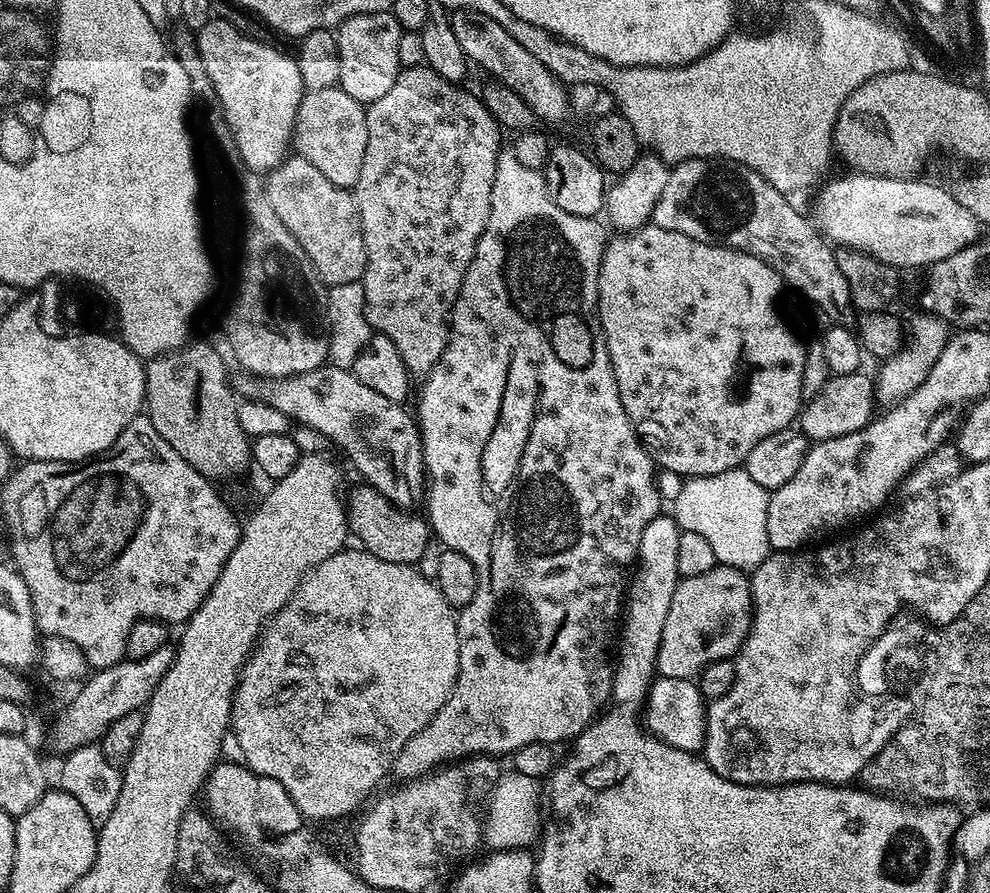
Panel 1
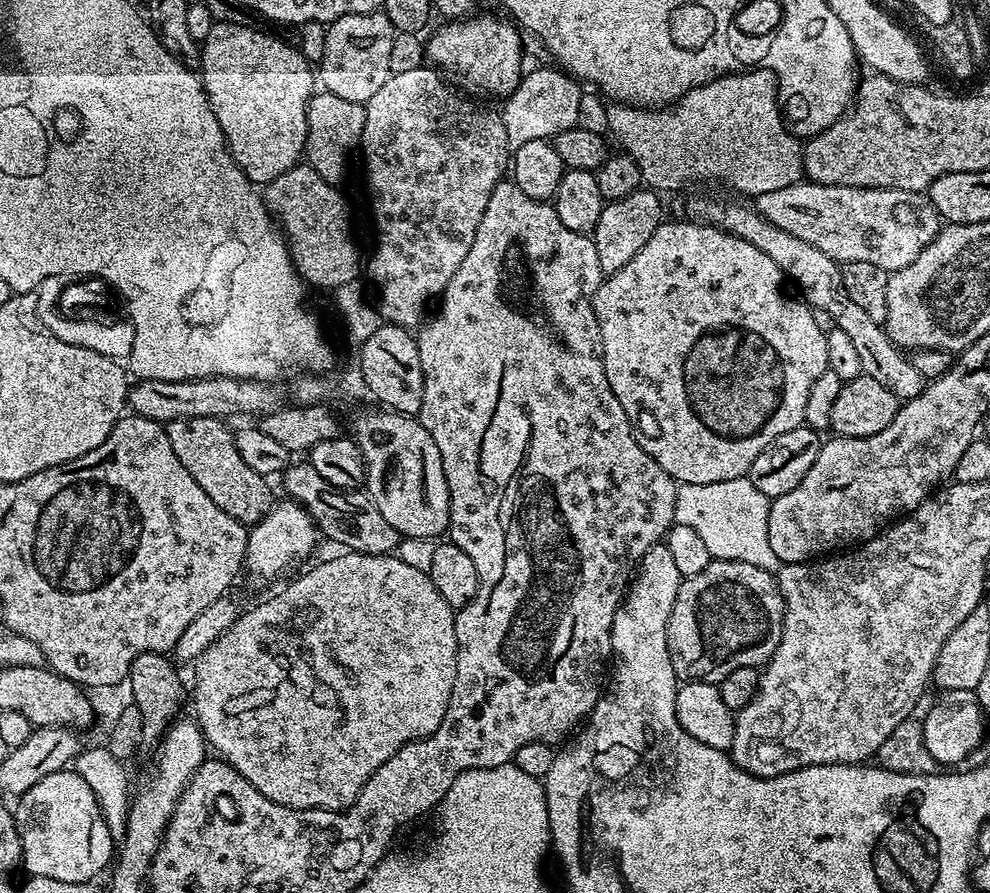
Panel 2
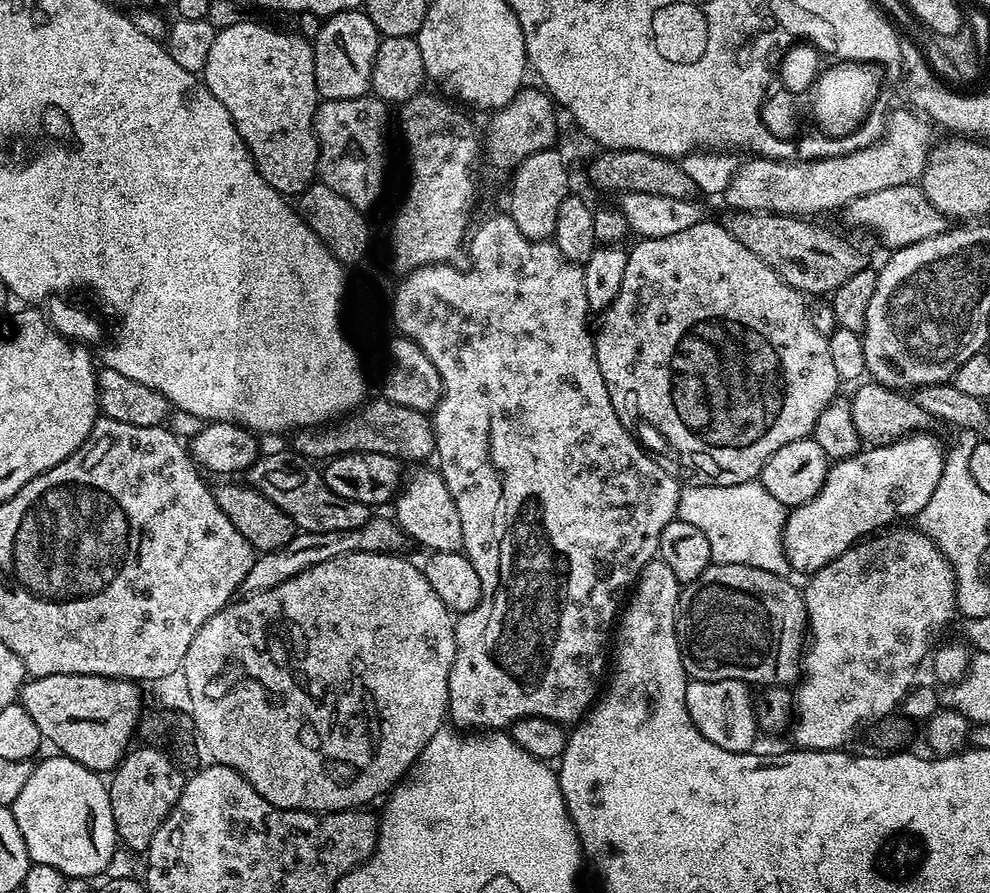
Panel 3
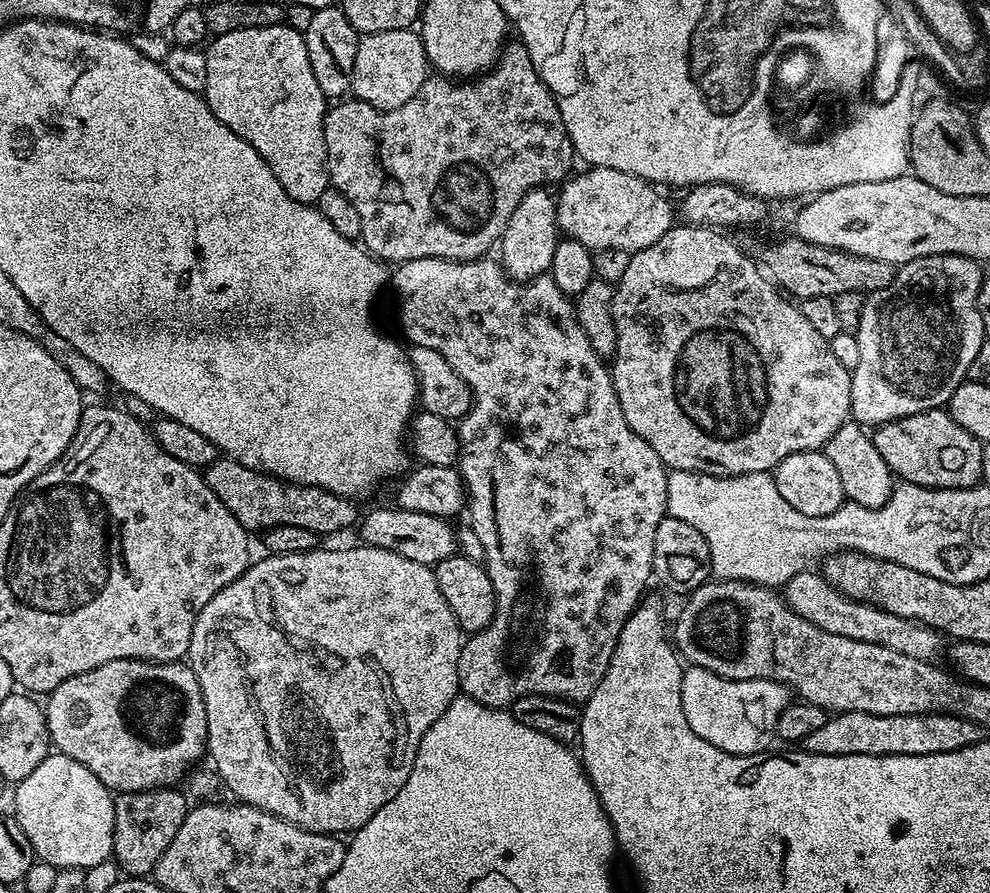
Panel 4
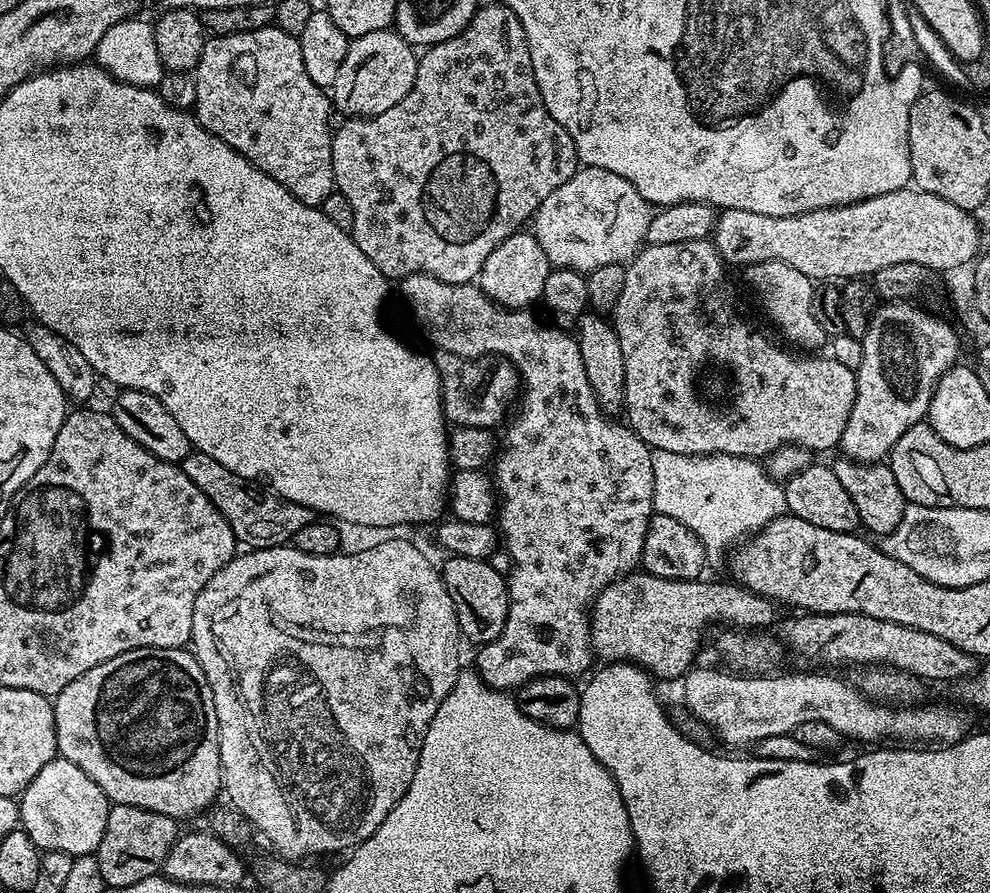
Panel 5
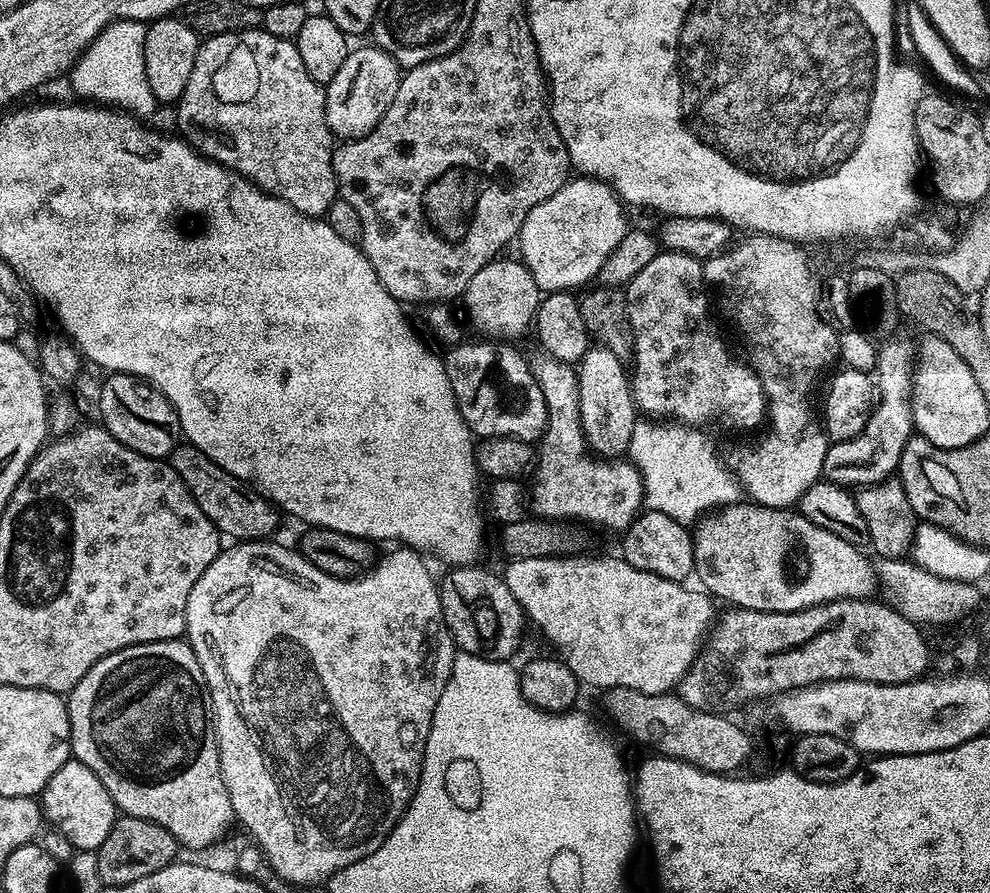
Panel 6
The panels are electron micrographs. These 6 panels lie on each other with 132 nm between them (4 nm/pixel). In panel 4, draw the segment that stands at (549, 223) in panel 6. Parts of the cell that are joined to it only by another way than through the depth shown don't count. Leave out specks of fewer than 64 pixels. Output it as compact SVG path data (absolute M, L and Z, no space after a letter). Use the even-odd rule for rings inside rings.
M589 167L584 171L588 172L581 176L573 175L558 192L556 227L567 239L578 241L582 246L592 249L593 253L613 248L631 254L646 250L646 246L654 246L654 242L658 242L658 238L662 238L662 234L674 226L674 204L660 193L663 191L659 187L649 184L641 176L626 174L622 170Z

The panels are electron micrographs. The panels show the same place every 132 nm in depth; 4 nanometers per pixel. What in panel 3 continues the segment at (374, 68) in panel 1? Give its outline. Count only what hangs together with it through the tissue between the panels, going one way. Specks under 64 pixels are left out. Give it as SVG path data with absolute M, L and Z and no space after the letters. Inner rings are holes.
M363 10L339 12L327 17L312 44L317 93L326 100L349 100L369 95L372 67L381 41L380 31Z

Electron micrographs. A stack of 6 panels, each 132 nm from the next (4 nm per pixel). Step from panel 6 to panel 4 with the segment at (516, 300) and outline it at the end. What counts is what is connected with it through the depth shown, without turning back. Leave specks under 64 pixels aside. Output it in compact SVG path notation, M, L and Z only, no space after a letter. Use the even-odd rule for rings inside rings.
M535 188L528 192L522 202L518 202L518 210L510 214L510 222L506 222L506 230L500 235L499 263L505 276L509 280L523 282L532 280L535 276L545 275L552 267L554 250L558 243L558 229L556 227L557 197L551 196L548 188Z

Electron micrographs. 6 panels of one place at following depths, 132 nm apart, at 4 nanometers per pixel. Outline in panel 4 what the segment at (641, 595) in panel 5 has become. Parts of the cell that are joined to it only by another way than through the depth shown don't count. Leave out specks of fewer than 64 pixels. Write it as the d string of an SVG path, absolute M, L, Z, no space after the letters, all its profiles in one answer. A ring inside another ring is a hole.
M805 570L794 574L794 578L790 578L790 582L784 584L782 599L790 610L794 610L794 614L812 620L814 626L826 630L826 634L838 634L842 638L867 644L881 644L890 650L906 654L906 658L918 658L929 662L935 661L935 656L940 651L940 655L945 651L945 637L935 628L919 624L916 620L898 618L870 602L851 600L848 596L841 595L835 585L828 583L819 571L812 571Z

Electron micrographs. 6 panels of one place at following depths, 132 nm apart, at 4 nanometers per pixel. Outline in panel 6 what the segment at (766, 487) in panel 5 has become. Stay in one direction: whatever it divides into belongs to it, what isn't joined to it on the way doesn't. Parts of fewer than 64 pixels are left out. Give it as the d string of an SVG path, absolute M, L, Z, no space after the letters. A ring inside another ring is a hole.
M640 418L637 419L636 425L634 426L634 434L630 434L630 446L626 453L627 459L632 463L632 465L640 472L640 478L642 480L642 486L644 487L644 502L643 507L650 512L657 512L658 514L666 514L670 518L674 518L674 522L685 526L695 525L696 521L702 516L715 509L717 506L723 506L725 504L734 504L741 499L742 489L734 479L733 473L728 472L726 469L720 465L720 460L716 457L716 452L714 449L708 445L708 440L706 437L700 433L701 429L696 426L689 426L687 424L681 424L679 422L668 422L672 424L659 424L659 419L656 418Z

